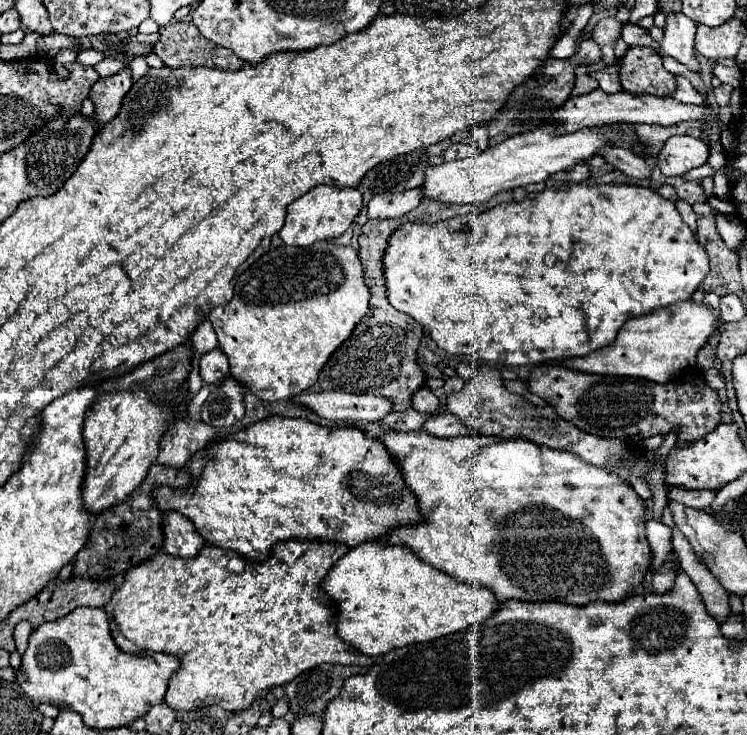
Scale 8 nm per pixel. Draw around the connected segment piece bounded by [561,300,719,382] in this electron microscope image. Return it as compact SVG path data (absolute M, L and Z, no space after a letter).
M691 300L677 302L669 308L659 308L649 316L627 320L621 326L613 344L599 348L583 358L567 358L561 362L561 366L587 374L631 376L651 382L670 382L678 376L681 379L686 369L697 367L697 352L703 344L707 344L717 320L717 308L695 304Z

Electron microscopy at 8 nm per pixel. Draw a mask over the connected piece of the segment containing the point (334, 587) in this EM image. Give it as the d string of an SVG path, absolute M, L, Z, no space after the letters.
M373 540L351 548L347 556L337 560L337 566L333 566L331 572L325 576L321 588L337 604L339 636L345 642L353 644L359 652L367 652L369 656L381 656L399 646L429 642L459 630L467 630L473 624L485 622L499 608L499 600L489 588L459 582L453 576L425 564L405 546L391 546L383 542L375 544Z

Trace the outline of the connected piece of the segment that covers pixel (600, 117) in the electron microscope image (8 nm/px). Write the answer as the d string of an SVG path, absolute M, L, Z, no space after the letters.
M593 90L589 94L571 98L561 106L561 112L553 116L553 120L569 120L573 128L585 128L585 124L605 124L605 120L621 120L631 124L659 124L659 126L673 126L681 124L685 120L701 120L705 118L707 106L703 104L683 104L675 98L657 98L657 96L637 96L629 92L617 92L617 94L605 94L603 90Z

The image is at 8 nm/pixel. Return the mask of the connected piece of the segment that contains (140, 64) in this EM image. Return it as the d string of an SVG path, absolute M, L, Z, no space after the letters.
M139 56L139 58L135 58L135 60L131 62L129 70L131 70L131 74L133 74L133 80L139 80L139 78L149 70L149 66L147 66L145 58L143 58L143 56Z

